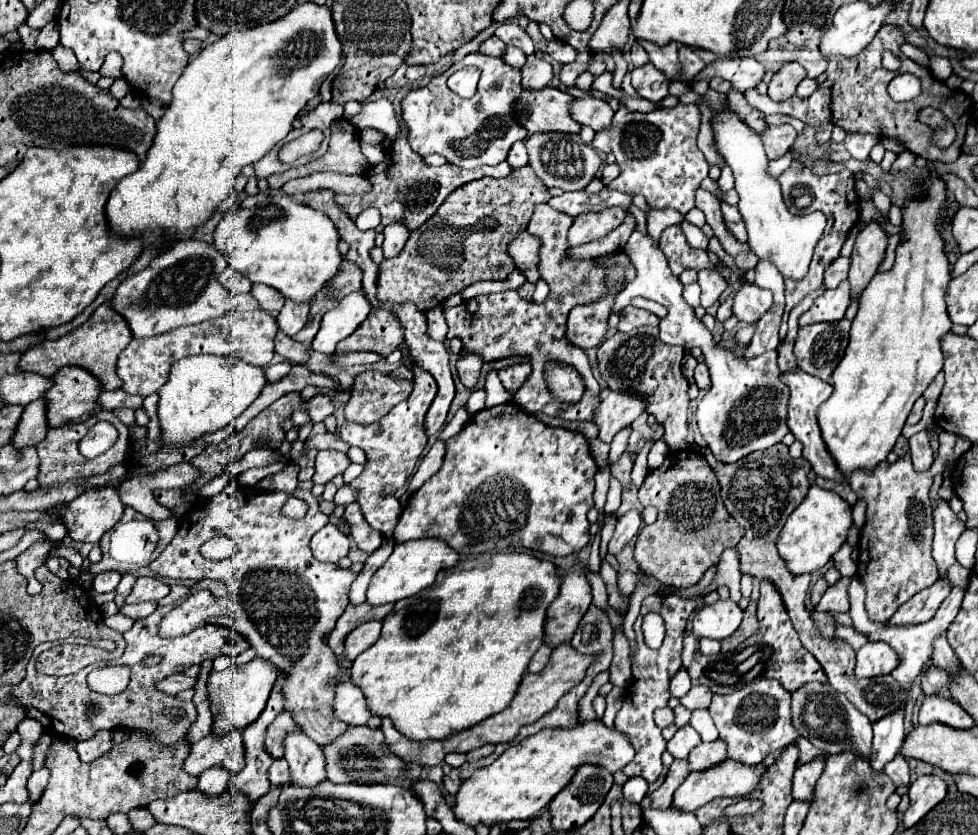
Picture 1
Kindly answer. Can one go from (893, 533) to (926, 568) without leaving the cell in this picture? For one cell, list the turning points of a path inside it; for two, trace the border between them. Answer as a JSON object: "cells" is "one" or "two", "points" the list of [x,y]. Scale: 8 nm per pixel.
{"cells":"one","points":[[913,550]]}

